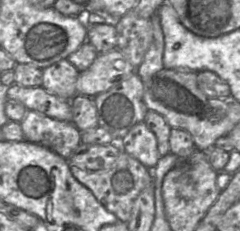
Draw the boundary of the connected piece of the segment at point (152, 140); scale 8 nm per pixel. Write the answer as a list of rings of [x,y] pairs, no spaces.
[[[144,121],[134,125],[121,140],[116,142],[119,142],[122,151],[150,170],[156,167],[161,157],[157,149],[156,137]]]

